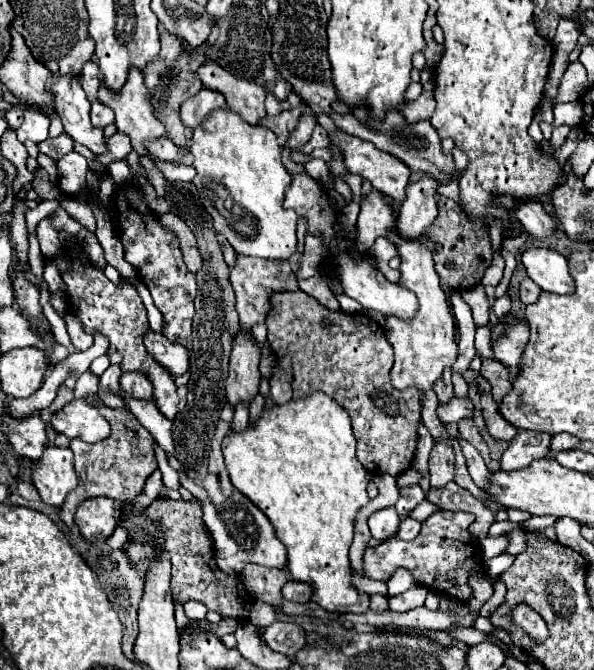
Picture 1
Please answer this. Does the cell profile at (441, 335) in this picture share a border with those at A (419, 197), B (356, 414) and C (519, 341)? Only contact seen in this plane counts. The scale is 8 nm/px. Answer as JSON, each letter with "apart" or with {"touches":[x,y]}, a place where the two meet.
{"A":{"touches":[403,237]},"B":{"touches":[392,366]},"C":"apart"}

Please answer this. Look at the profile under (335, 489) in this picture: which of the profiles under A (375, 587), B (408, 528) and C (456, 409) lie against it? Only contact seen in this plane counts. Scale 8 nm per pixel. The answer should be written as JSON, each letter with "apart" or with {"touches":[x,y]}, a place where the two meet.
{"A":{"touches":[357,589]},"B":"apart","C":"apart"}

